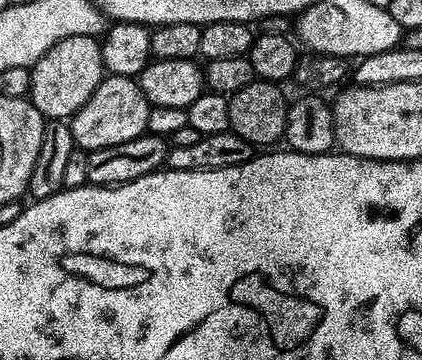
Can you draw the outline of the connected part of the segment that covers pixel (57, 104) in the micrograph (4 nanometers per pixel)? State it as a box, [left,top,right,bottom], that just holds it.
[30,35,106,118]

